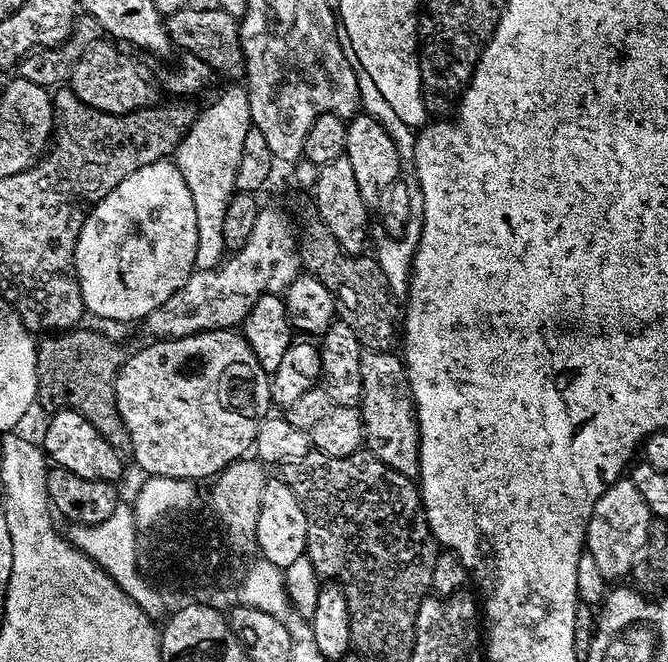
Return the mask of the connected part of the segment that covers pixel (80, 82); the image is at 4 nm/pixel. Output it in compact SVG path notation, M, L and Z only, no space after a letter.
M96 39L72 66L70 91L82 103L110 116L125 116L139 108L155 105L158 100L156 92L148 85L147 78L140 73L139 66L126 53L119 52L115 47L119 48L107 39Z

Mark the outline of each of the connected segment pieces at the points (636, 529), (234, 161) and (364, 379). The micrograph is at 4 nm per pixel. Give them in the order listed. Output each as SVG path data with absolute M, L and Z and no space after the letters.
M630 478L616 480L604 491L602 498L598 498L588 523L586 551L594 556L595 565L606 582L623 581L620 579L631 573L634 558L638 558L638 550L645 548L648 543L652 519L651 510L646 506L642 494L638 494L638 486L634 486Z
M228 86L224 93L209 106L205 112L201 111L197 115L196 119L192 121L192 127L184 133L184 136L180 139L180 144L174 151L174 163L176 169L182 174L182 178L186 178L186 186L190 186L190 198L194 198L194 214L198 214L198 250L196 251L196 268L215 268L225 259L226 249L224 247L224 239L222 238L222 218L226 218L226 206L232 200L234 193L236 192L236 175L238 174L238 162L242 158L242 142L246 142L246 130L250 130L253 127L251 114L250 114L250 102L248 101L248 90L244 86Z
M361 351L358 411L364 424L363 447L386 462L390 470L398 470L398 474L403 476L419 477L420 431L416 426L412 391L408 385L404 362L395 351Z

